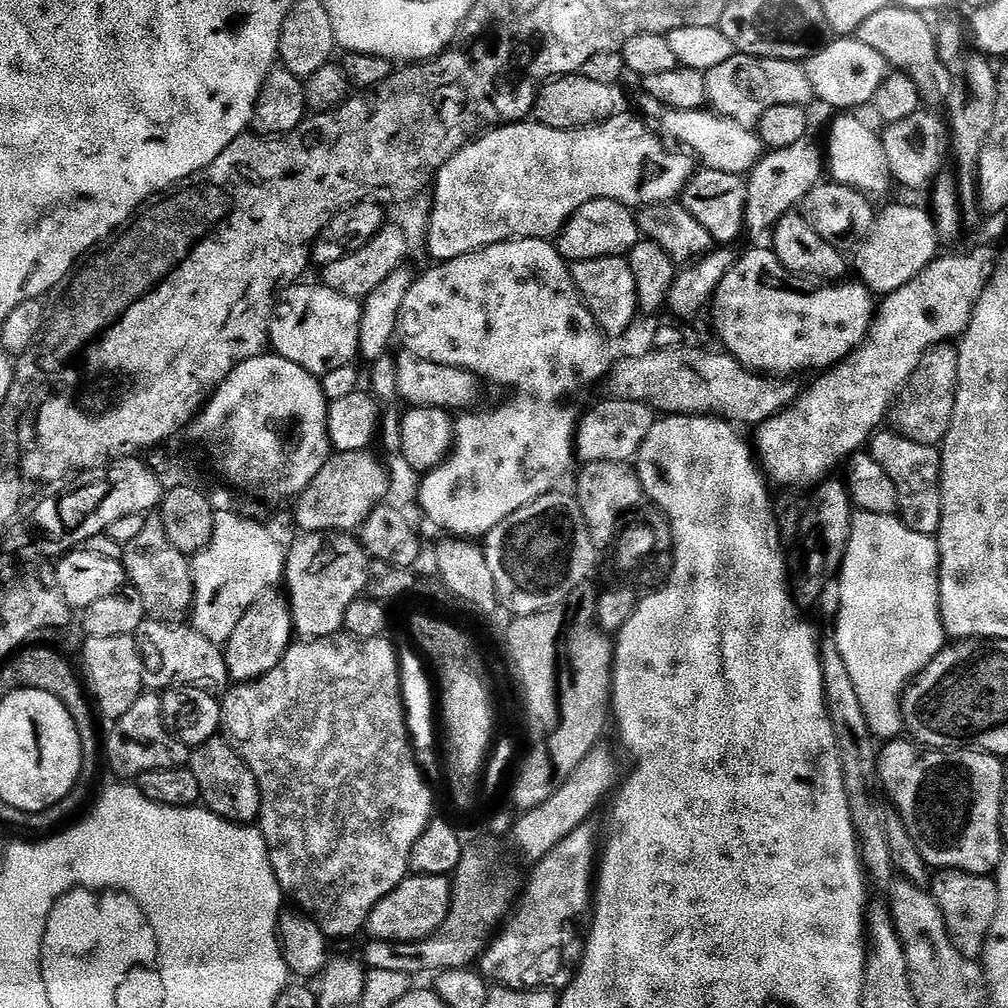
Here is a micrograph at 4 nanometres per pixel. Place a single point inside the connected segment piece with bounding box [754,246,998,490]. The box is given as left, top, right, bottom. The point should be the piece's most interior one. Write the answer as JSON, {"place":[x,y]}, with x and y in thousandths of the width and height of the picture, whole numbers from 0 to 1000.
{"place":[831,411]}

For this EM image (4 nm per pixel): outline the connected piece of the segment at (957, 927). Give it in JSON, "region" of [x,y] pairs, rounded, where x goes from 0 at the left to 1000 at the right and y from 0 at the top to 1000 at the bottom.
{"region":[[[938,860],[938,865],[933,865],[929,870],[924,870],[923,884],[937,906],[937,914],[940,916],[940,925],[944,928],[944,938],[960,952],[971,953],[976,946],[976,935],[980,925],[984,922],[986,911],[990,907],[990,879],[983,868],[971,869],[954,864],[953,861]]]}

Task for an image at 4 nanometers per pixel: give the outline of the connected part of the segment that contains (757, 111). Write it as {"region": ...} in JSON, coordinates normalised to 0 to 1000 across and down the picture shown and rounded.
{"region":[[[729,55],[716,65],[698,72],[702,103],[713,114],[739,125],[753,124],[754,118],[768,105],[805,104],[808,92],[797,63],[788,60],[765,60],[759,56]]]}

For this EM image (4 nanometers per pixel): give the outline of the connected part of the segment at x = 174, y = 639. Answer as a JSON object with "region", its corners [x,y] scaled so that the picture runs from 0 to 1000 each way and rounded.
{"region":[[[148,613],[141,621],[137,621],[134,633],[135,638],[139,640],[139,648],[143,651],[143,677],[148,684],[204,681],[211,688],[222,688],[227,686],[223,644],[208,637],[208,633],[204,633],[193,623],[182,618],[162,619],[159,615]]]}

